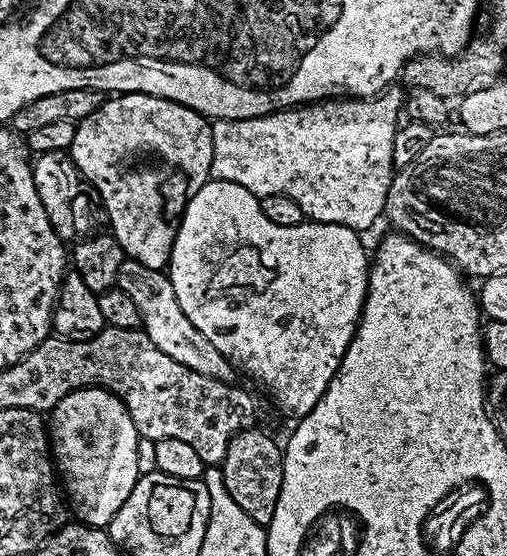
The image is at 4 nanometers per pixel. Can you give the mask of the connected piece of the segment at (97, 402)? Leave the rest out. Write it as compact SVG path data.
M101 387L71 391L51 408L51 458L58 474L67 478L65 491L69 496L70 510L71 507L75 510L74 518L78 522L86 523L88 527L106 528L117 509L125 505L140 477L137 465L140 438L139 430L133 425L122 401L112 391Z

